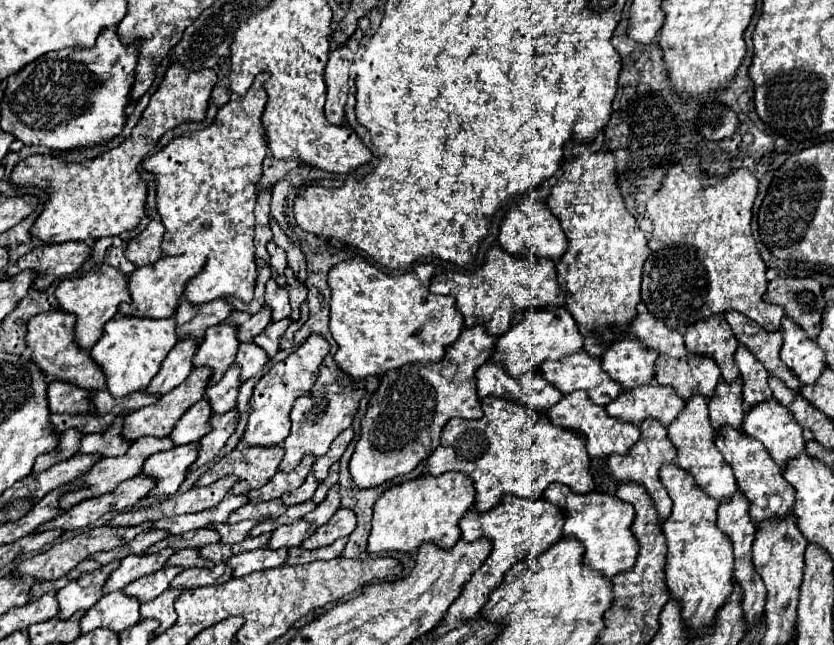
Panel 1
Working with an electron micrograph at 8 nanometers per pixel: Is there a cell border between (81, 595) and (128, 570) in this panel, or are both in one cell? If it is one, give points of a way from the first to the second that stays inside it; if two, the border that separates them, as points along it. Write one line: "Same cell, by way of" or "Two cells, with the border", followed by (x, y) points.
Two cells, with the border (103, 595), (103, 587), (106, 585), (108, 578), (111, 576), (111, 573), (116, 568), (118, 568), (119, 561)

